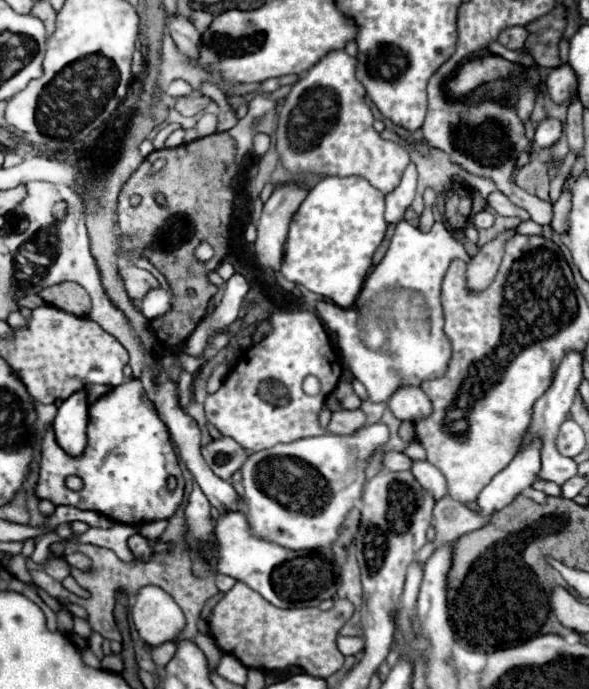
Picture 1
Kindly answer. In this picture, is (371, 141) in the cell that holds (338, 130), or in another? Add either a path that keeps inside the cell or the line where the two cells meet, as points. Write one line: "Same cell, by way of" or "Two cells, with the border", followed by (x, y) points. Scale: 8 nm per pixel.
Same cell, by way of (351, 142)

